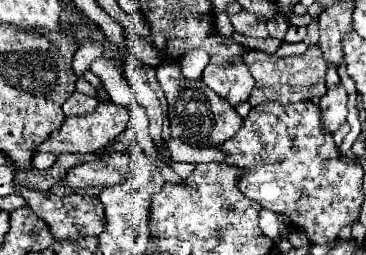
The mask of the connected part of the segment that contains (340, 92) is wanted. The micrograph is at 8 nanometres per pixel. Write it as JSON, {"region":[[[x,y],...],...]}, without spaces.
{"region":[[[338,85],[336,89],[328,91],[318,107],[320,107],[320,125],[324,127],[326,133],[334,135],[338,131],[338,127],[342,123],[346,123],[346,115],[348,115],[348,109],[346,109],[346,101],[348,101],[348,93],[344,91],[342,85]]]}

